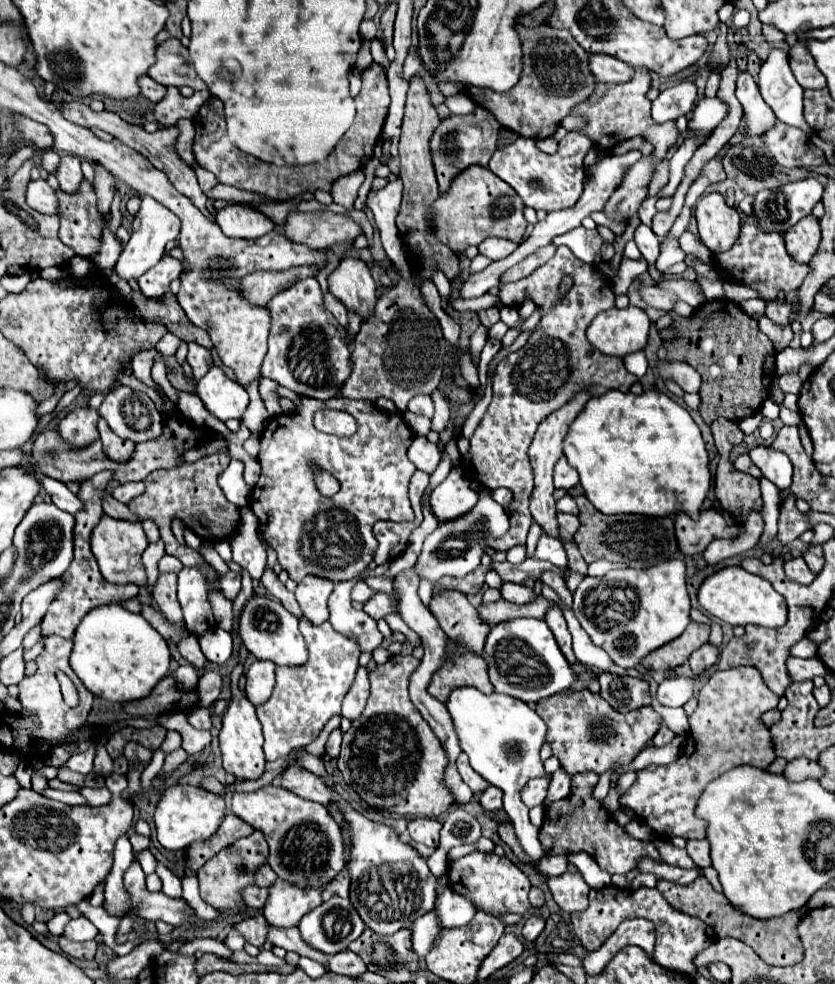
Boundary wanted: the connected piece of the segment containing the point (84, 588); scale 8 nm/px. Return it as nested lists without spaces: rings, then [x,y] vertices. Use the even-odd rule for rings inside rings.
[[[106,470],[98,473],[98,475],[94,475],[92,479],[88,479],[86,481],[88,491],[82,491],[82,485],[80,485],[78,497],[86,503],[86,509],[74,515],[76,517],[76,527],[74,527],[74,561],[68,567],[68,571],[62,575],[64,577],[64,589],[52,601],[52,605],[48,607],[48,613],[42,619],[42,639],[48,637],[48,635],[62,635],[66,639],[72,639],[78,623],[82,621],[82,617],[88,611],[92,611],[92,609],[96,609],[100,605],[122,603],[122,601],[134,599],[138,595],[138,587],[136,585],[112,585],[112,583],[108,583],[100,575],[98,563],[96,563],[96,559],[94,559],[94,555],[90,551],[90,535],[92,535],[92,529],[96,527],[96,523],[102,517],[102,493],[104,493],[108,481],[112,479],[110,475],[112,473]]]

